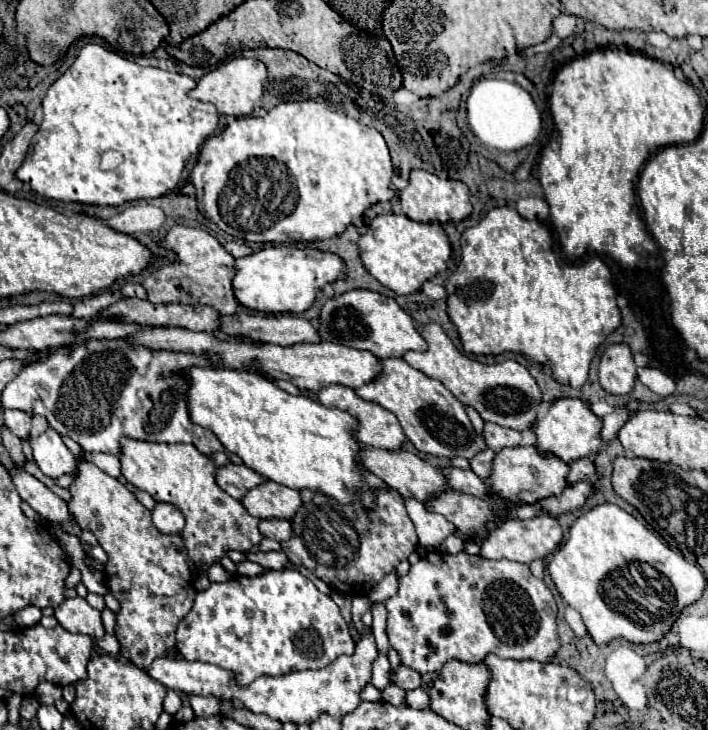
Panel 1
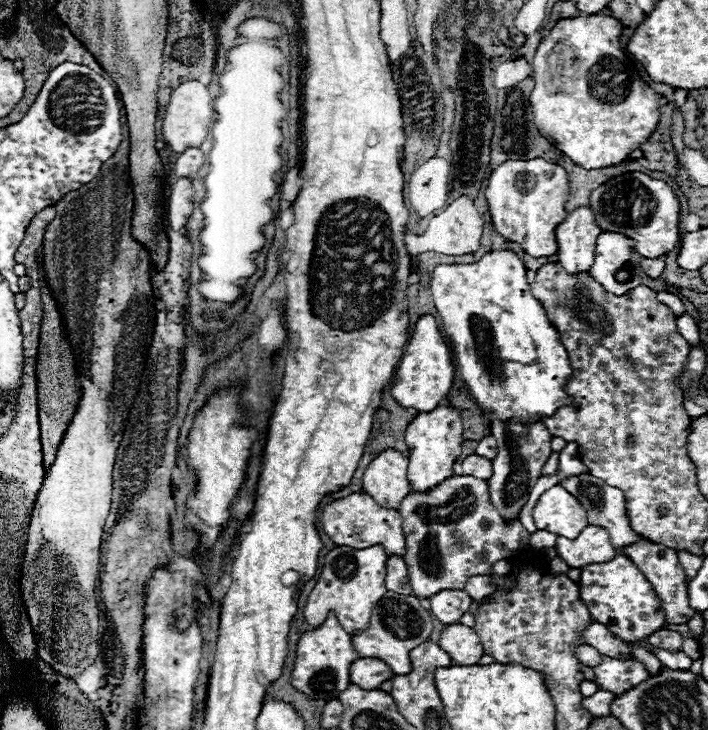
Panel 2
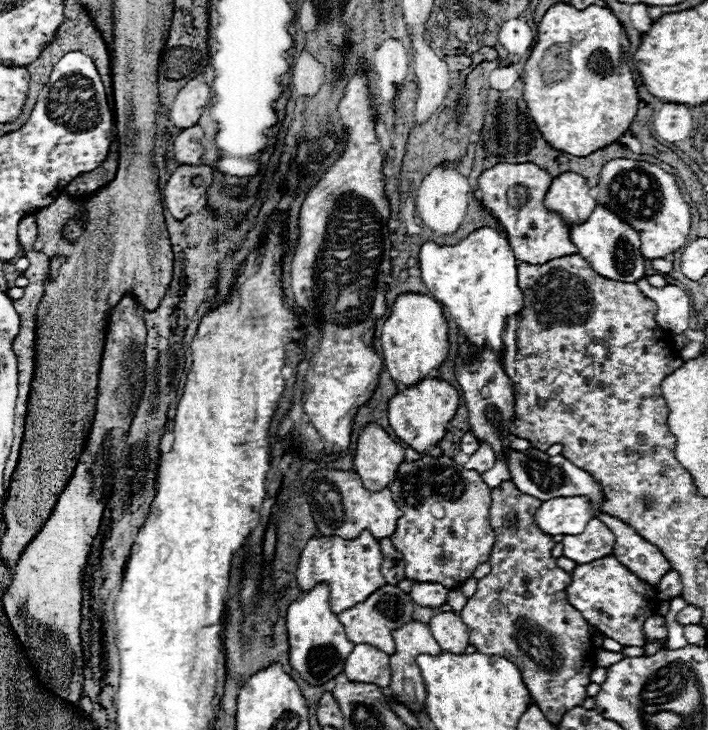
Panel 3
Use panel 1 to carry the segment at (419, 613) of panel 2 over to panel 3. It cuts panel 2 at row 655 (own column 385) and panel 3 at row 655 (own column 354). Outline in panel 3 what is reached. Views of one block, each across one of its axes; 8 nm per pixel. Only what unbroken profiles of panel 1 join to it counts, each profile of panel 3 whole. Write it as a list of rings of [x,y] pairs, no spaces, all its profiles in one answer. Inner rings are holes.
[[[386,584],[384,588],[378,588],[372,596],[368,596],[364,604],[356,604],[356,608],[338,614],[338,620],[344,624],[348,640],[352,644],[370,644],[374,648],[380,648],[382,652],[388,652],[388,656],[392,656],[394,654],[392,632],[404,626],[406,622],[410,622],[414,618],[412,612],[414,612],[412,598],[406,592],[402,592],[398,586]]]

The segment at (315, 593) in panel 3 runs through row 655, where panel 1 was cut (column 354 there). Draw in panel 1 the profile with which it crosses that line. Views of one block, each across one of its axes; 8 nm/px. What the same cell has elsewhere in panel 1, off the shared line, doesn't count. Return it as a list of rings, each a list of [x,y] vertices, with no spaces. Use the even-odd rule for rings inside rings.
[[[350,290],[326,300],[316,320],[316,328],[324,342],[368,350],[378,358],[402,358],[408,350],[426,348],[426,342],[418,334],[412,318],[396,304],[396,300],[370,290]]]

